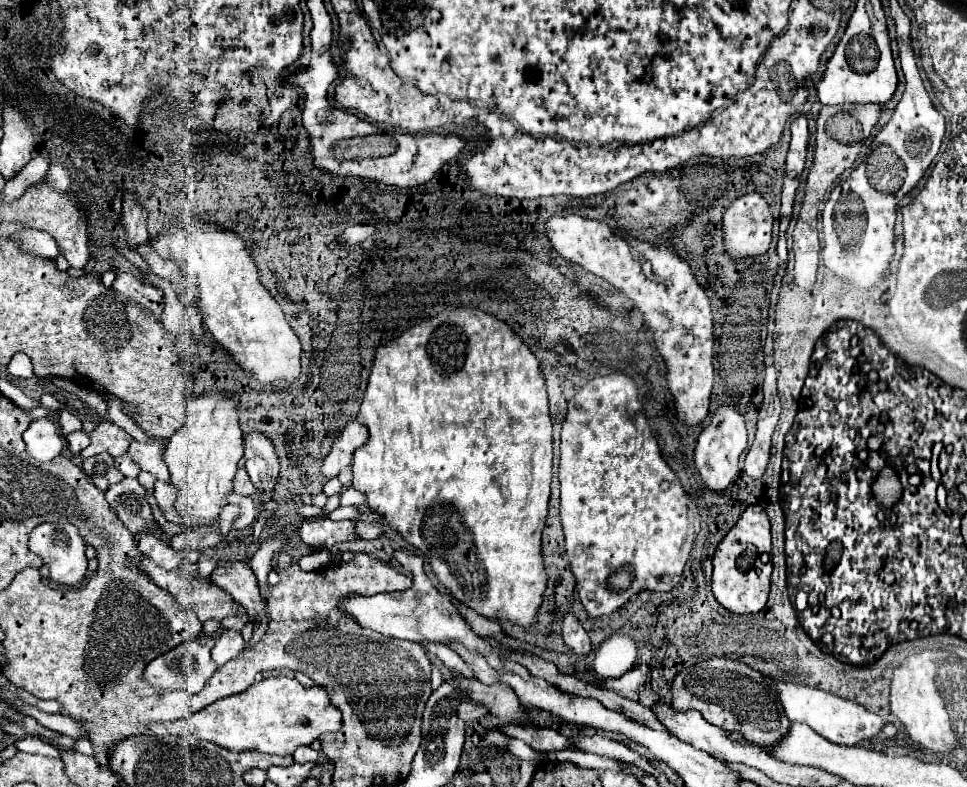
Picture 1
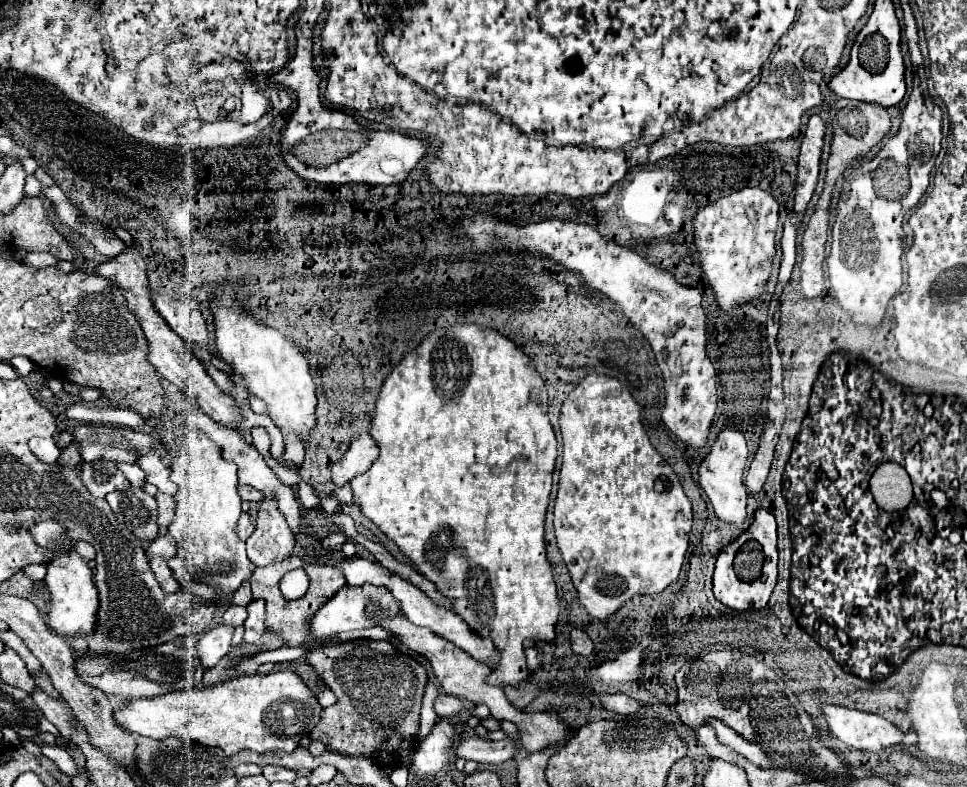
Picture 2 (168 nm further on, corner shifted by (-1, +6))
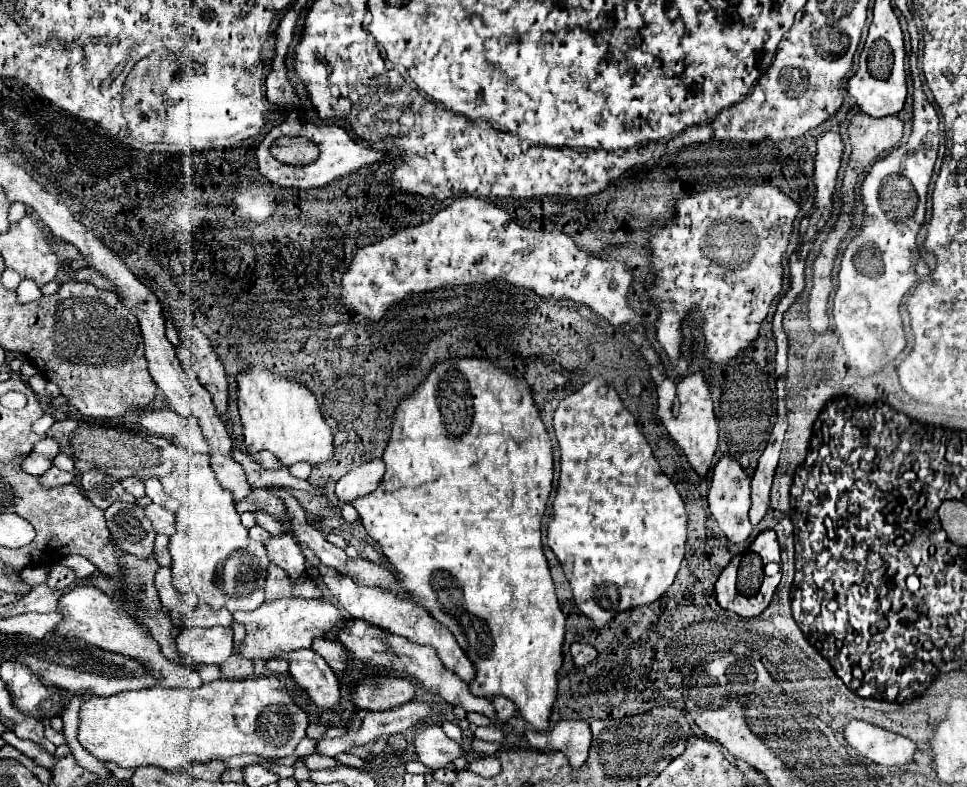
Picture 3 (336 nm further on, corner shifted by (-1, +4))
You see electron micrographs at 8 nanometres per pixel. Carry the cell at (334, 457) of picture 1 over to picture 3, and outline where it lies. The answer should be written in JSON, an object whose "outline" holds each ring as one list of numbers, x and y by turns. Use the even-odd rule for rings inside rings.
{"outline":[[380,458,356,466,354,470,350,470,344,478,340,478,336,482,338,502,350,504,350,502,354,502,354,498,374,492,378,488,378,482,382,482,384,472,386,472,386,468]]}

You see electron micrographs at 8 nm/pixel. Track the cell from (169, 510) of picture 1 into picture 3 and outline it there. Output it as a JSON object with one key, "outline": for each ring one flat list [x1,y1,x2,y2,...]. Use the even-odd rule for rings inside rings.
{"outline":[[148,504,148,506,144,508,144,514,146,514,146,518,152,522,156,534,164,534,164,536,170,538,170,536,176,532,176,528,174,528,176,516,174,516,172,512,168,512,166,508,162,508,162,506,158,506,158,504]]}

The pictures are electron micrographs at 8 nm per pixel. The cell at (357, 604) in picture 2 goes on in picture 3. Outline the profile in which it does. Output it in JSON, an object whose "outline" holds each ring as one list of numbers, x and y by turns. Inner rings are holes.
{"outline":[[278,598,274,602,262,604,254,612,234,612,234,620,244,624,246,636,238,646,238,652,248,660,272,660,290,650,310,648,312,640,318,636,328,636,342,624,340,610,328,600,300,600,300,598]]}

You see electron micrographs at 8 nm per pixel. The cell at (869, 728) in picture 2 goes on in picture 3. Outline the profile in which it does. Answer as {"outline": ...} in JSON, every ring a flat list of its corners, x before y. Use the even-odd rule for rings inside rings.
{"outline":[[860,720,848,722,844,728,844,736,856,752,888,768,910,764,914,760,914,754,918,752,918,746,910,738]]}

